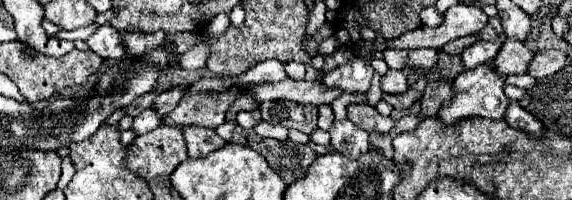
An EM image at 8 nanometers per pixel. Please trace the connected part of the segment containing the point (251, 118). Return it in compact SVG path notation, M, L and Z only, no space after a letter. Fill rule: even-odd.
M250 110L250 112L238 112L236 116L236 122L242 126L242 128L254 128L258 122L260 122L260 110Z

